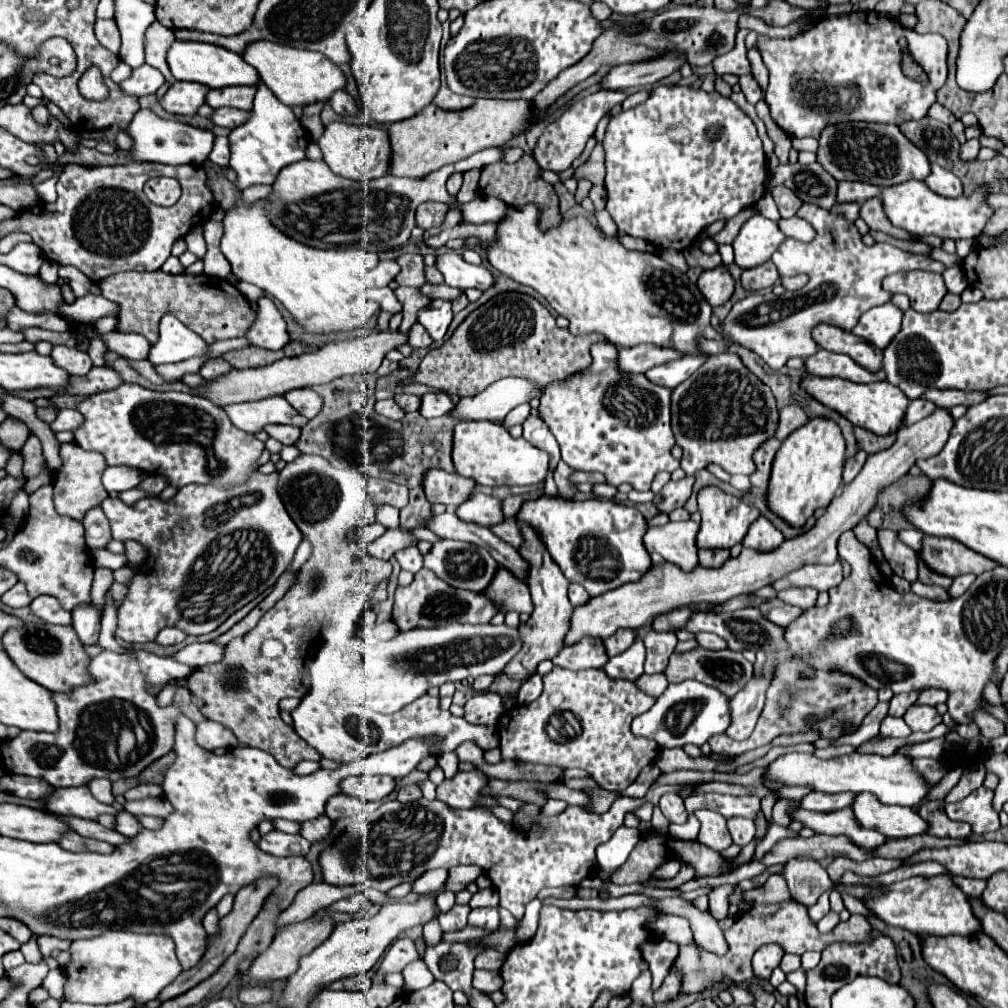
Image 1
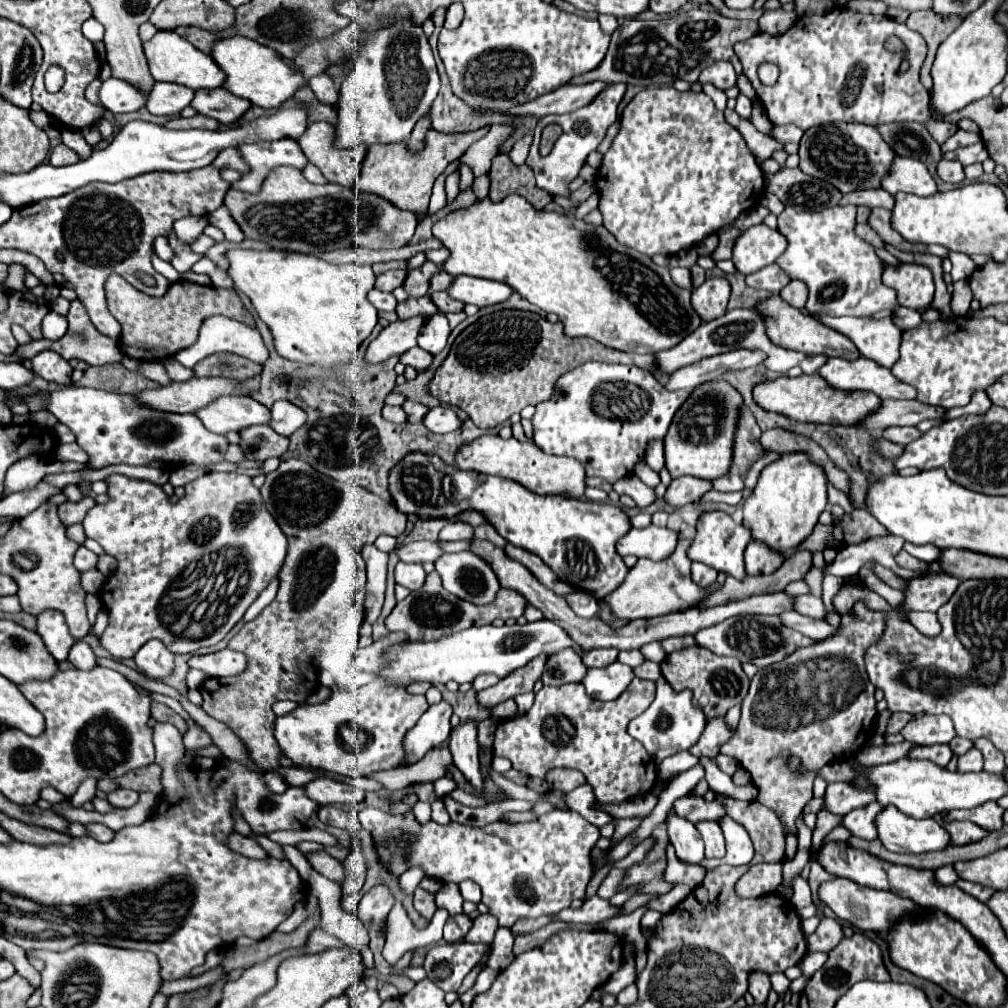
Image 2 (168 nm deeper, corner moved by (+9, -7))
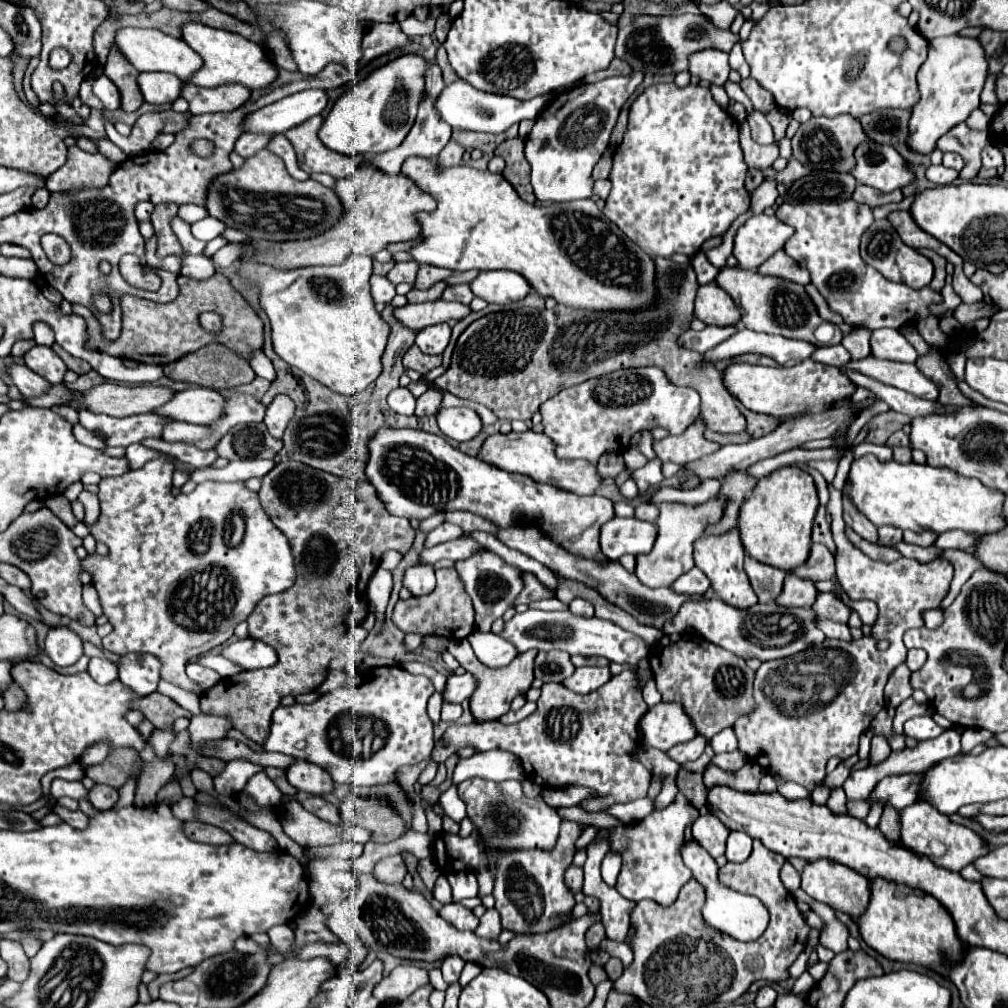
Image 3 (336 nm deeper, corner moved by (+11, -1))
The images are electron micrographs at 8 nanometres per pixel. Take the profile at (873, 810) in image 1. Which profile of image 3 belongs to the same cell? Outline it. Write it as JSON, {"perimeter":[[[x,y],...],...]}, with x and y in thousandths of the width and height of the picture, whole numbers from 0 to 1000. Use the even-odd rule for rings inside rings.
{"perimeter":[[[909,795],[893,805],[893,834],[899,842],[919,848],[931,856],[931,860],[938,860],[942,864],[952,864],[972,848],[980,846],[976,832],[970,826],[966,826],[962,820],[942,814],[938,809],[931,809],[921,797],[915,795]]]}

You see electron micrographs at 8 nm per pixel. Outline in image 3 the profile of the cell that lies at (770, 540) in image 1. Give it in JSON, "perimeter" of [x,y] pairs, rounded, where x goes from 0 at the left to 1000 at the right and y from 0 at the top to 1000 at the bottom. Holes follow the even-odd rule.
{"perimeter":[[[744,551],[738,555],[740,570],[744,572],[746,584],[752,590],[754,598],[766,596],[776,586],[776,576],[780,572],[780,566],[772,566],[772,563],[762,563],[760,559],[752,559]]]}

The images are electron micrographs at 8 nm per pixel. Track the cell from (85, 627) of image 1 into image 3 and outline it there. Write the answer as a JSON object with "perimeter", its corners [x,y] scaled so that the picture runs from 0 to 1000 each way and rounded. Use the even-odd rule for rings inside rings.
{"perimeter":[[[91,652],[87,658],[87,668],[91,674],[95,674],[97,678],[109,678],[117,672],[117,662],[113,658],[109,658],[107,654],[95,654]]]}

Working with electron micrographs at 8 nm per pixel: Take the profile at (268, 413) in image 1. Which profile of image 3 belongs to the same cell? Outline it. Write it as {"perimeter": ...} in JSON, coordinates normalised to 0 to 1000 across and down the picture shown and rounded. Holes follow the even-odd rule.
{"perimeter":[[[183,386],[165,400],[165,404],[159,404],[155,410],[159,412],[173,412],[177,418],[194,420],[194,422],[210,422],[216,418],[224,402],[224,396],[212,388],[212,386]]]}

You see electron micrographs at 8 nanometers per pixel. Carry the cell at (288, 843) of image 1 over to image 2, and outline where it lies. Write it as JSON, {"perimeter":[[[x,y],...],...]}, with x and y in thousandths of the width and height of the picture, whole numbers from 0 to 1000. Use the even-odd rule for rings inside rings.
{"perimeter":[[[230,826],[224,834],[224,838],[232,844],[232,846],[238,846],[242,850],[250,850],[250,852],[264,852],[266,846],[250,832],[238,828],[238,826]]]}

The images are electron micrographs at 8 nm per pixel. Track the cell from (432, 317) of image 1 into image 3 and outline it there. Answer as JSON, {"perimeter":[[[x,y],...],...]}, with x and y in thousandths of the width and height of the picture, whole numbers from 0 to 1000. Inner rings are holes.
{"perimeter":[[[435,320],[435,322],[427,322],[427,324],[419,326],[419,328],[415,328],[413,342],[417,344],[419,350],[438,352],[438,348],[444,342],[444,336],[446,336],[444,320]]]}

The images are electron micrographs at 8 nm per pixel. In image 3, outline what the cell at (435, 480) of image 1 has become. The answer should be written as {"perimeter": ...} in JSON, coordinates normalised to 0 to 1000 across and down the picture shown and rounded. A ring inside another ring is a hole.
{"perimeter":[[[407,426],[375,428],[367,439],[363,473],[373,483],[383,505],[391,511],[419,517],[437,507],[466,507],[496,525],[508,519],[522,519],[534,523],[538,531],[569,553],[601,559],[595,545],[595,523],[609,515],[609,499],[605,495],[595,491],[573,493],[532,479],[522,471],[496,467],[446,443],[440,434]]]}

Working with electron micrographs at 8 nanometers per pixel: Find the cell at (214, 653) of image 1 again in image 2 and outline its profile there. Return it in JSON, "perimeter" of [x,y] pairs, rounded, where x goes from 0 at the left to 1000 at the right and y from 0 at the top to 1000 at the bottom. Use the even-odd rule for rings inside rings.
{"perimeter":[[[220,644],[216,648],[208,648],[208,650],[192,650],[188,654],[188,662],[200,664],[204,668],[208,668],[210,672],[228,672],[234,668],[240,668],[244,660],[244,652],[236,646],[230,644]]]}

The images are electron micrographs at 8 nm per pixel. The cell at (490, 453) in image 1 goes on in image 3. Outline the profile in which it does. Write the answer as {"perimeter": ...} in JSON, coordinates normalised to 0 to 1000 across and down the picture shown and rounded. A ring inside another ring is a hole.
{"perimeter":[[[520,428],[520,430],[492,430],[482,434],[474,447],[474,455],[480,459],[488,459],[490,463],[506,469],[518,469],[528,473],[532,479],[544,479],[554,485],[565,487],[569,491],[587,491],[591,483],[595,481],[595,473],[591,469],[591,463],[587,459],[581,459],[579,455],[567,455],[567,457],[556,457],[550,451],[550,439],[540,430]]]}

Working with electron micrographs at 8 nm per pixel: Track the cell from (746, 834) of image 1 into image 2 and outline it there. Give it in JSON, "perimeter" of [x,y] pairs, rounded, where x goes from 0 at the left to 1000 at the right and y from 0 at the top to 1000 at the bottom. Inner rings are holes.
{"perimeter":[[[716,811],[712,816],[714,816],[718,830],[720,830],[720,850],[718,852],[699,851],[694,858],[705,863],[713,858],[740,858],[740,856],[744,856],[748,850],[748,842],[746,842],[746,834],[744,834],[742,826],[738,824],[738,820],[730,814],[726,814],[724,811]]]}

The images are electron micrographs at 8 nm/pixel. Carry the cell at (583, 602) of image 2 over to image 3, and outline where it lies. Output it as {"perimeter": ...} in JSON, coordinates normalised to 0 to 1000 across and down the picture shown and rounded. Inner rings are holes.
{"perimeter":[[[569,594],[565,598],[565,606],[571,608],[571,610],[577,610],[577,612],[587,612],[589,610],[589,602],[585,596],[581,594]]]}

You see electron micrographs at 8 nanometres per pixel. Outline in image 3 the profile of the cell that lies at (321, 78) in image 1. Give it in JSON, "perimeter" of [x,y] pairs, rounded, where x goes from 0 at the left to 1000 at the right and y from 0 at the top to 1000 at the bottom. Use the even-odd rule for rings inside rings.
{"perimeter":[[[187,23],[183,27],[181,39],[202,59],[200,68],[188,78],[188,82],[198,86],[218,86],[226,82],[238,82],[248,88],[262,88],[270,84],[276,78],[276,68],[272,63],[268,63],[262,47],[242,39],[236,33],[212,29],[198,23]]]}

